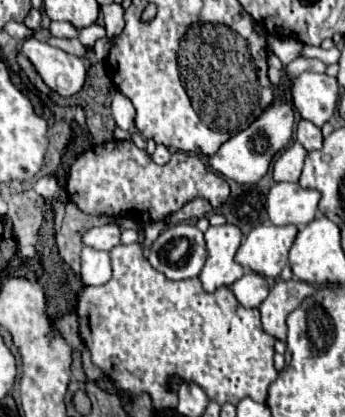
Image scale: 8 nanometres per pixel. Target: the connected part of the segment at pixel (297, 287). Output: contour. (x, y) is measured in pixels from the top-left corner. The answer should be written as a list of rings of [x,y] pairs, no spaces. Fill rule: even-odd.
[[[298,279],[278,281],[270,289],[270,295],[258,307],[262,315],[264,331],[284,341],[286,339],[286,313],[290,313],[290,309],[296,309],[310,293],[314,293],[314,287],[304,281],[298,281]]]

